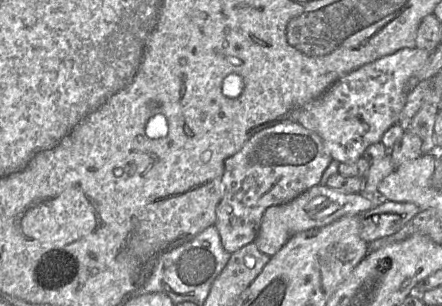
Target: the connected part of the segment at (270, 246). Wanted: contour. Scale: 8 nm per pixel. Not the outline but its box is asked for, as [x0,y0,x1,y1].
[254,183,389,257]

